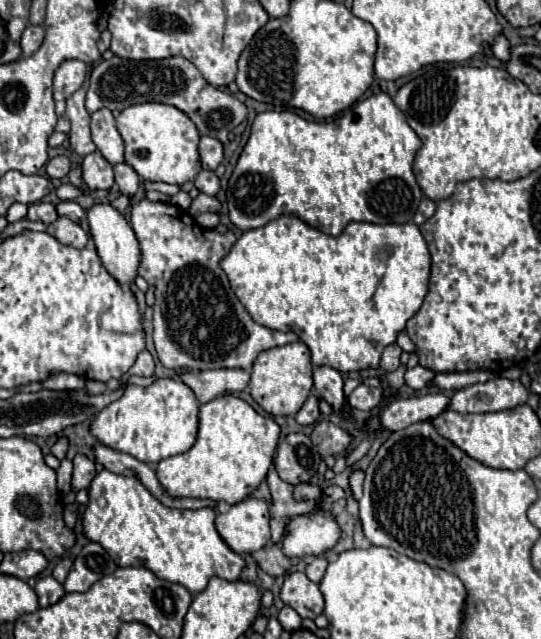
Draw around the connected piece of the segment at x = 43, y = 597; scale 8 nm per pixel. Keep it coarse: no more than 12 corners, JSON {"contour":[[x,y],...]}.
{"contour":[[54,577],[36,583],[40,607],[58,603],[66,591]]}

